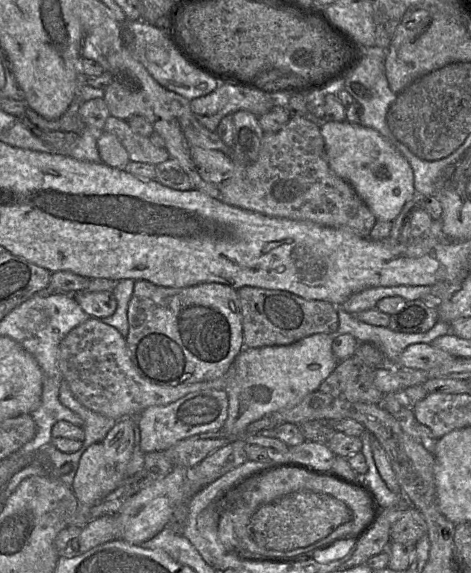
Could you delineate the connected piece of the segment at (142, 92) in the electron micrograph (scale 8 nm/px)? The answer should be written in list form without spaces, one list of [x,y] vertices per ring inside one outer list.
[[[126,46],[110,55],[107,60],[109,71],[105,72],[111,74],[112,81],[104,92],[103,100],[110,115],[121,120],[136,115],[144,116],[152,124],[154,132],[163,138],[170,158],[176,160],[184,169],[195,189],[226,204],[266,216],[311,221],[326,227],[348,228],[362,237],[369,237],[377,218],[351,185],[331,170],[320,127],[307,117],[291,117],[279,131],[264,132],[256,161],[241,164],[235,158],[232,147],[227,146],[216,132],[209,131],[197,121],[191,111],[190,101],[157,83]]]

